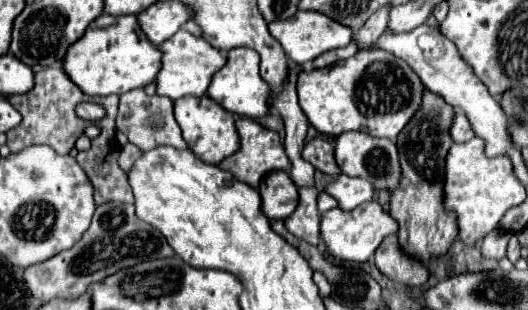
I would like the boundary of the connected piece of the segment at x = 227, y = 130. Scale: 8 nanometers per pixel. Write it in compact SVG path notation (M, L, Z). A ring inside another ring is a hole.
M208 96L202 98L182 98L174 102L174 116L182 128L182 136L188 148L208 164L220 164L224 158L232 156L238 150L238 132L234 126L234 116L226 112L218 102Z

